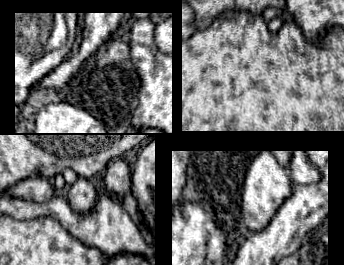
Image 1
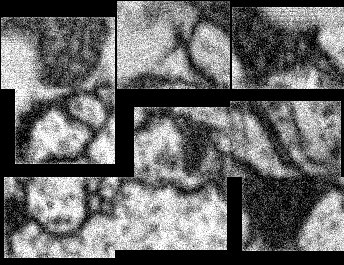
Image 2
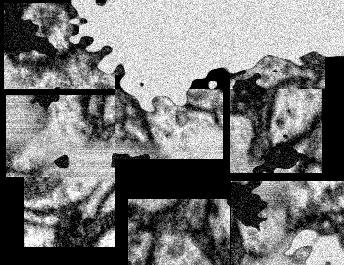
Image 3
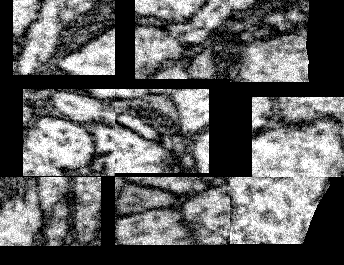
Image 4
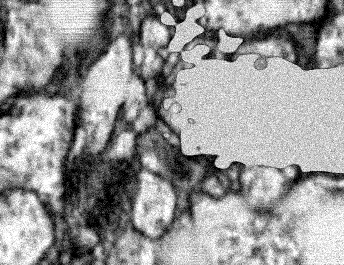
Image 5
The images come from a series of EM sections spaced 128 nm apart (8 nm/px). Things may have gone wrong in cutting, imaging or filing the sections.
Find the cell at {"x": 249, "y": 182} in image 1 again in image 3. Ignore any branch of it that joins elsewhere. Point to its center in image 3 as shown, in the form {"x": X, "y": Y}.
{"x": 299, "y": 101}

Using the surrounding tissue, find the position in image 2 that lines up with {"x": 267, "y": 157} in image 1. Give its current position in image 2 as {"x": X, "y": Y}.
{"x": 207, "y": 17}

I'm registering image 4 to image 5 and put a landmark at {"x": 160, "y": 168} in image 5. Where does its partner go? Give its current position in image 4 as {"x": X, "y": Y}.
{"x": 182, "y": 117}

